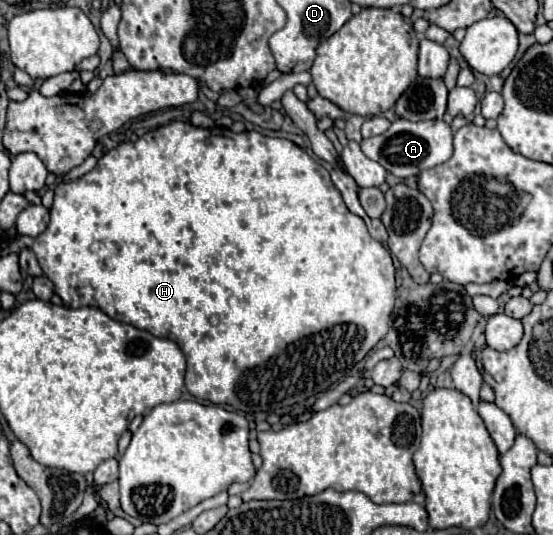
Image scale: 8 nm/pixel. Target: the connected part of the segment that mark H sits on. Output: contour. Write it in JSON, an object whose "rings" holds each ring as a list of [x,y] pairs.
{"rings":[[[174,121],[148,131],[134,143],[126,141],[110,149],[102,159],[98,159],[90,173],[76,181],[60,181],[54,193],[50,223],[32,245],[44,275],[54,283],[54,293],[70,309],[96,307],[114,321],[134,325],[156,337],[178,343],[188,363],[186,389],[196,399],[216,405],[232,405],[244,413],[286,411],[340,381],[388,333],[390,313],[396,301],[394,265],[388,249],[370,237],[366,223],[358,215],[346,209],[340,193],[330,181],[330,173],[288,139],[268,137],[258,131],[232,133],[224,127],[200,129],[190,123]]]}

